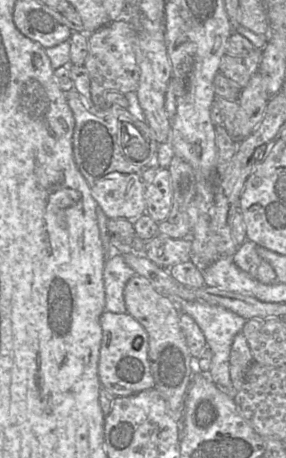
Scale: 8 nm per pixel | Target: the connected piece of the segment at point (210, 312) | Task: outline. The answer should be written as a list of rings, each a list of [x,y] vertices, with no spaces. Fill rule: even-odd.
[[[176,296],[167,297],[176,304],[180,312],[191,316],[200,327],[206,339],[206,344],[212,352],[211,366],[206,374],[221,391],[232,395],[234,390],[229,372],[230,350],[234,337],[241,333],[247,320],[222,306],[211,305],[201,301],[188,301]]]

